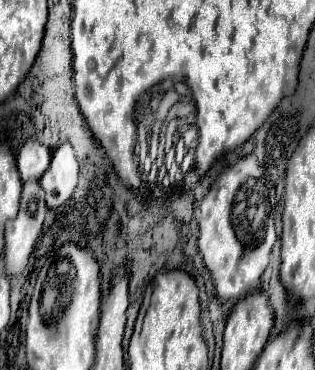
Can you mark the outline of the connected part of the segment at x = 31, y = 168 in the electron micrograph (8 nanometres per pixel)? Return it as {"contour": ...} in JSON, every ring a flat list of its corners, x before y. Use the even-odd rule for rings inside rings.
{"contour":[[35,138,25,140,25,144,21,146,17,154,17,166,19,166,21,180,25,182,29,178,41,178,49,162,51,162,51,150,47,146,43,146]]}

